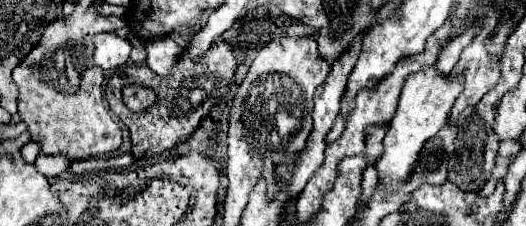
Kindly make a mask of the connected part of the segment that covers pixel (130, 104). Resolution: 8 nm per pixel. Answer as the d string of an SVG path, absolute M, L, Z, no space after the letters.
M141 85L123 87L123 103L131 113L145 113L155 101L157 101L157 93L149 87L141 87Z

